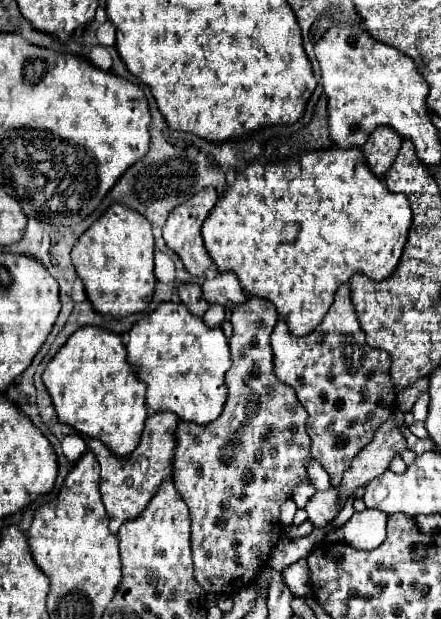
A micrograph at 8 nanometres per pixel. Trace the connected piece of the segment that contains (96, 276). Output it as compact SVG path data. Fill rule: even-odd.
M115 203L81 235L71 251L71 259L93 309L101 315L121 319L143 313L153 299L157 283L153 273L153 253L151 223L141 213Z

